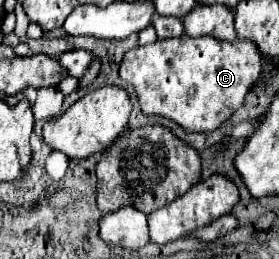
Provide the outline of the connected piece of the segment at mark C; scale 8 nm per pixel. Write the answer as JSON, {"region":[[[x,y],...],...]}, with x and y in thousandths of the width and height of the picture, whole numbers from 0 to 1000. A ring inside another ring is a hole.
{"region":[[[652,131],[645,147],[559,154],[523,178],[487,178],[444,208],[423,255],[430,301],[480,332],[509,440],[523,448],[559,440],[624,463],[667,510],[753,510],[774,502],[796,471],[810,471],[832,448],[832,432],[867,409],[875,371],[918,324],[932,278],[939,278],[939,216],[918,162],[860,147],[846,147],[839,162],[796,162],[774,154],[767,139],[681,147],[674,131]]]}

